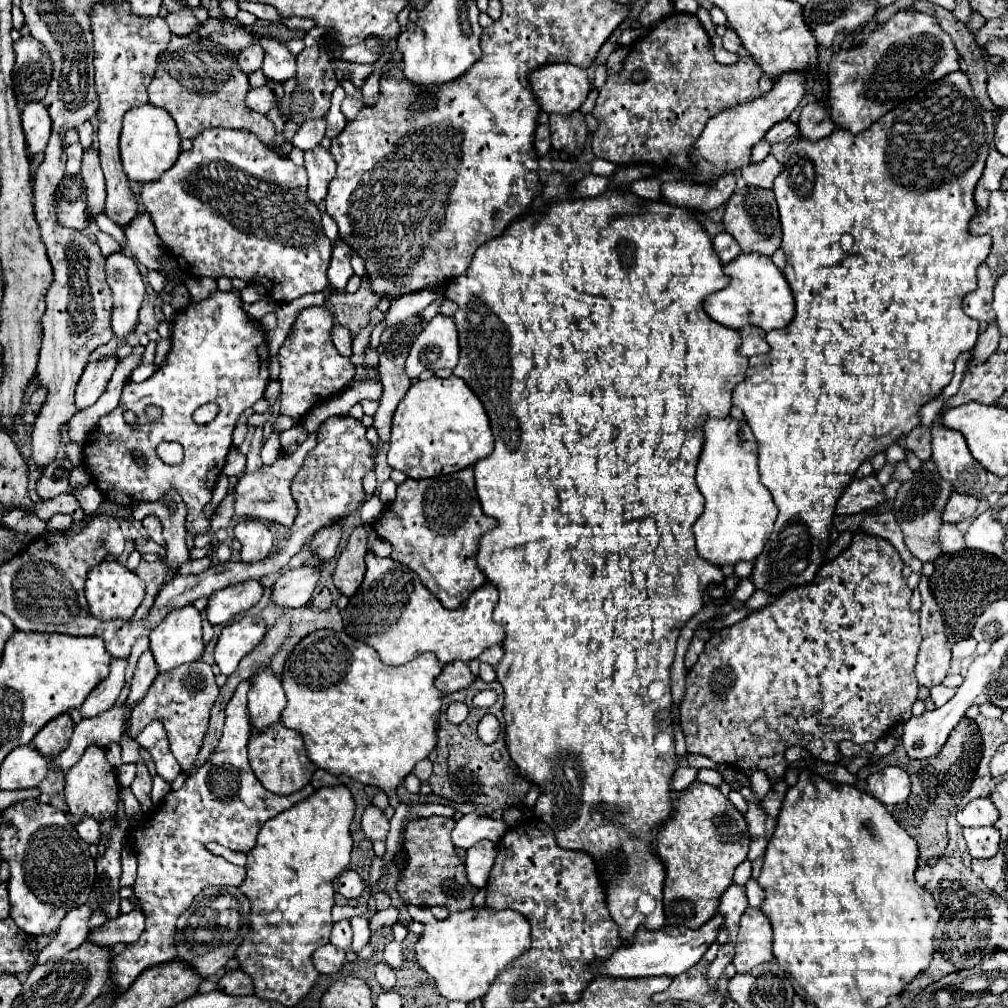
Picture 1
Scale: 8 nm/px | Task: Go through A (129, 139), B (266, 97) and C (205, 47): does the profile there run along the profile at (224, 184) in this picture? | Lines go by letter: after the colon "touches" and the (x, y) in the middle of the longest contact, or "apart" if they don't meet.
A: touches (165, 172)
B: apart
C: touches (244, 130)

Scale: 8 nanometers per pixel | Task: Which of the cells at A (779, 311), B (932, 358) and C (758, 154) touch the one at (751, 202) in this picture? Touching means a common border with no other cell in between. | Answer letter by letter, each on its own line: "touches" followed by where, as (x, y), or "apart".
A: touches (756, 252)
B: touches (779, 217)
C: apart

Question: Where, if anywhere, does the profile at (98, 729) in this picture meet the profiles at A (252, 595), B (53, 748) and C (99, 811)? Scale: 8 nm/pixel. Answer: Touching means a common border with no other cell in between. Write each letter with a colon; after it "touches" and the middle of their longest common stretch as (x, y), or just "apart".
A: apart
B: touches (68, 743)
C: touches (82, 755)

